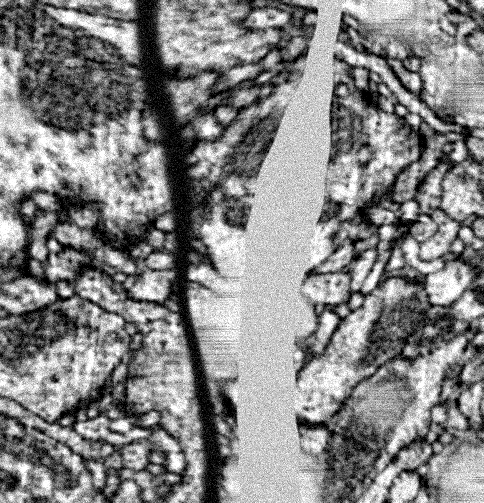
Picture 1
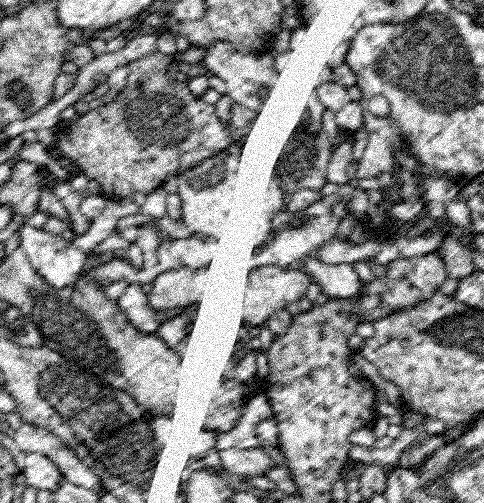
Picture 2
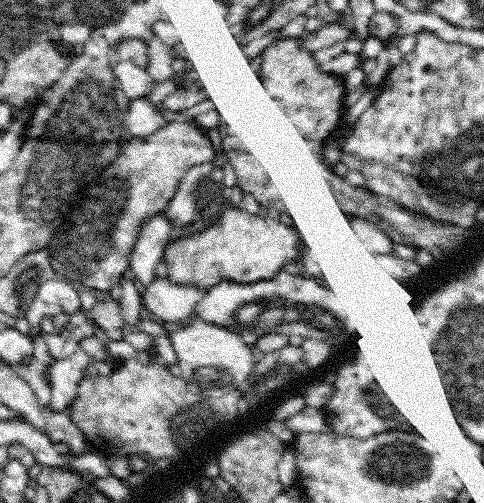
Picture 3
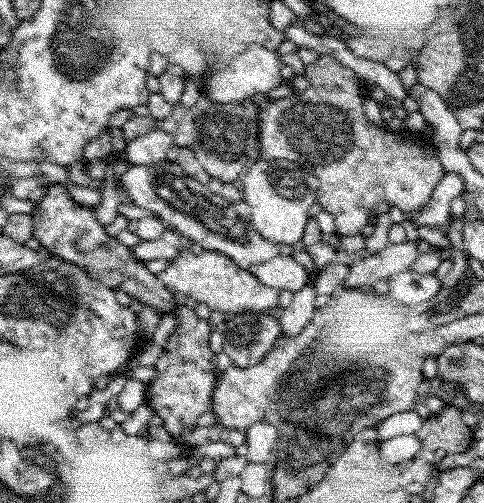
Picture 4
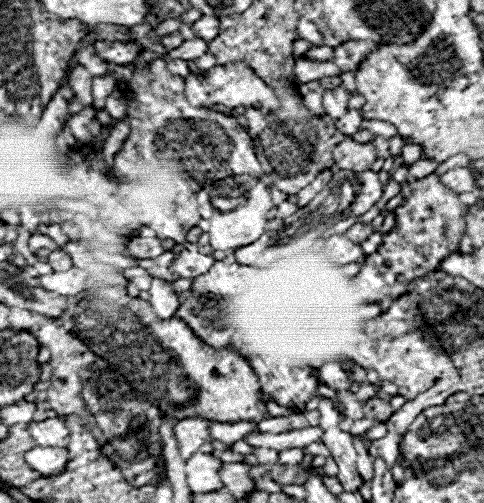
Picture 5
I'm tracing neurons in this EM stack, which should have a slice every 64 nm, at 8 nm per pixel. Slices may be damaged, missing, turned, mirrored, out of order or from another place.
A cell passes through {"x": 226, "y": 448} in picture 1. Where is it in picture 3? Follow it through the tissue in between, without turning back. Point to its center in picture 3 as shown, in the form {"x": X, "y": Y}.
{"x": 183, "y": 99}

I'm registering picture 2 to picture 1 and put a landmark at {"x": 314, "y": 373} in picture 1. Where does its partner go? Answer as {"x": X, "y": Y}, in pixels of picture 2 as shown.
{"x": 154, "y": 354}

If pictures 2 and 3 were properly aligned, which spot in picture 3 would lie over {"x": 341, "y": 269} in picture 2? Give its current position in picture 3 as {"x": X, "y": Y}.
{"x": 378, "y": 245}

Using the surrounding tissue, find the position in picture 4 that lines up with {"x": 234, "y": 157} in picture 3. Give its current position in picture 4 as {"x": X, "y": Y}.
{"x": 206, "y": 362}

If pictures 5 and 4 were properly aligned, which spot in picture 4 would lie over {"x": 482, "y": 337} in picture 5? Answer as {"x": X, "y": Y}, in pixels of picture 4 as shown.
{"x": 23, "y": 314}

